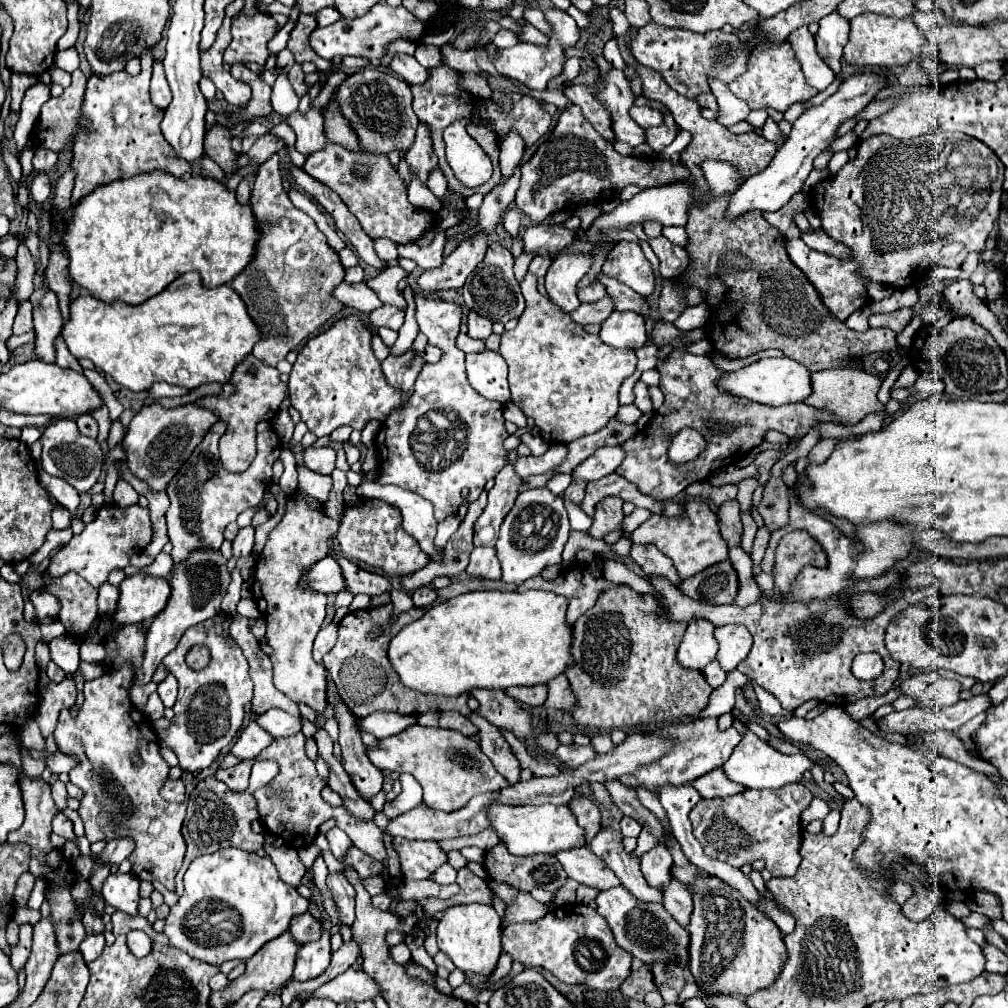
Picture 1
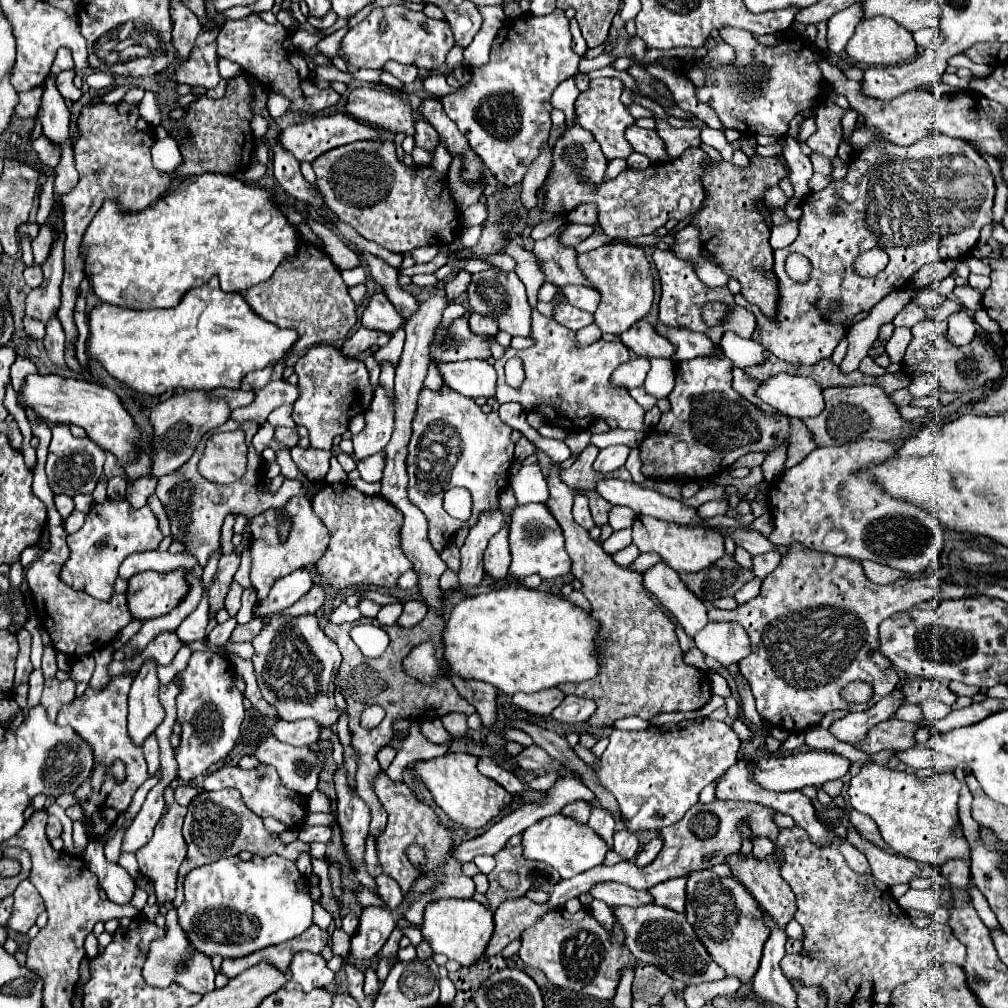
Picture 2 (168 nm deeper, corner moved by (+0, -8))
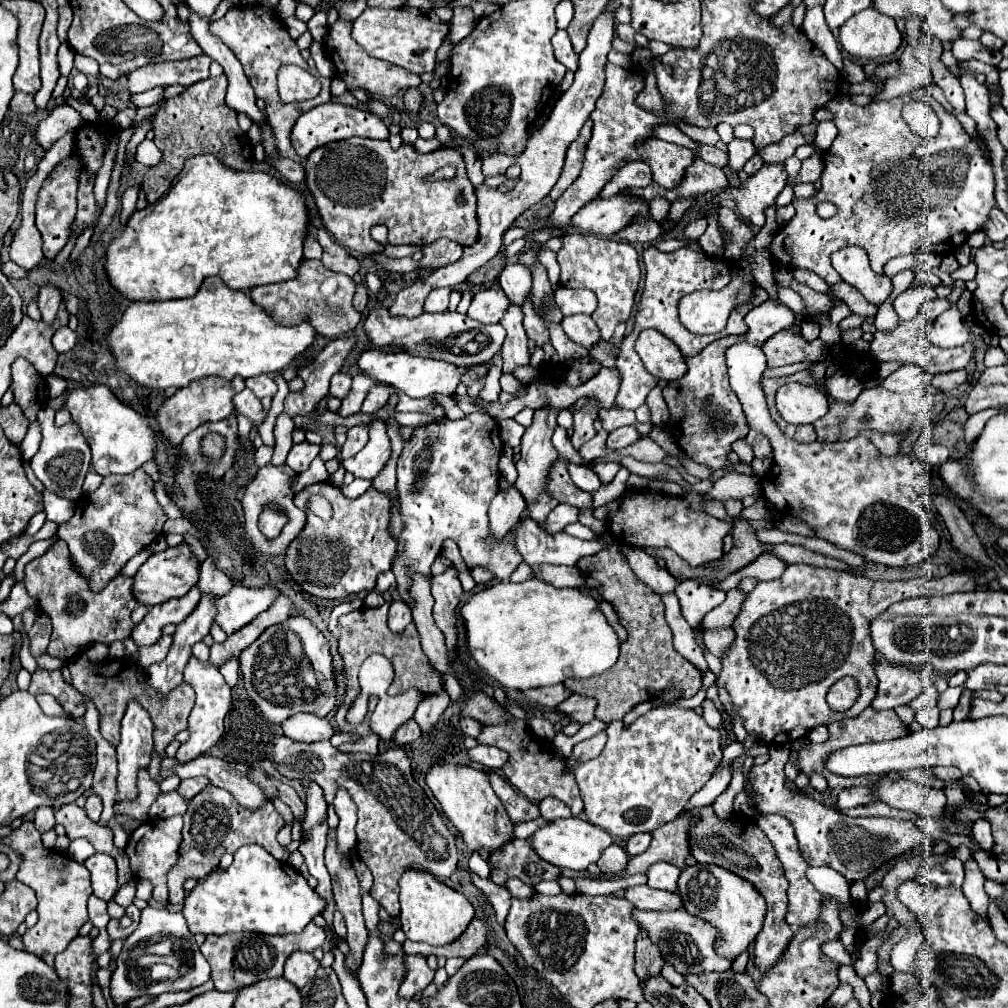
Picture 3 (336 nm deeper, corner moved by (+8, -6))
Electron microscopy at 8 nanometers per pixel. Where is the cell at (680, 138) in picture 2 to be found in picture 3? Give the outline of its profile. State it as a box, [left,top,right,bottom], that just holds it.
[696,144,728,168]

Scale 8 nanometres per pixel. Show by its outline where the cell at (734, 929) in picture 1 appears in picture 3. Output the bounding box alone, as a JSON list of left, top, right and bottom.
[678,864,766,960]

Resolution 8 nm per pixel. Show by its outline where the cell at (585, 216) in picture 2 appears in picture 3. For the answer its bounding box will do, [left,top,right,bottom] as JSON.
[598,160,652,198]

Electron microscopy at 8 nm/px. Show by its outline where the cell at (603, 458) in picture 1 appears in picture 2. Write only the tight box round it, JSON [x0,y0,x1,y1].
[594,446,630,474]

